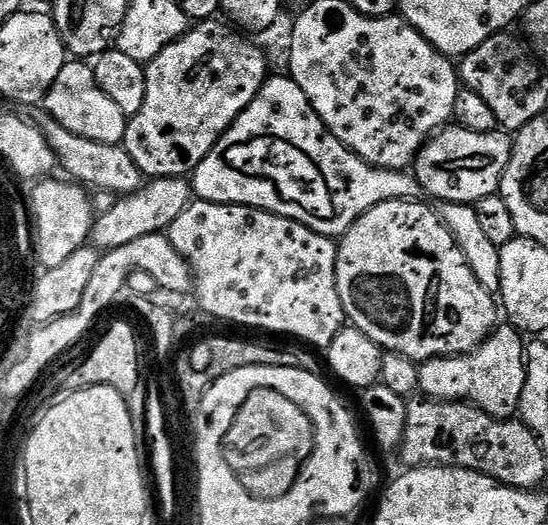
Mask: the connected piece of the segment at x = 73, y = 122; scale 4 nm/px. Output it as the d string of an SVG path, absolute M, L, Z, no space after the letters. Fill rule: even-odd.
M67 60L61 67L61 75L57 75L41 105L47 108L46 116L61 123L65 131L73 131L73 135L85 135L85 139L93 139L97 143L123 143L129 118L121 111L121 107L117 107L117 103L113 103L113 99L109 99L109 95L105 95L105 91L101 91L95 70L86 60Z

